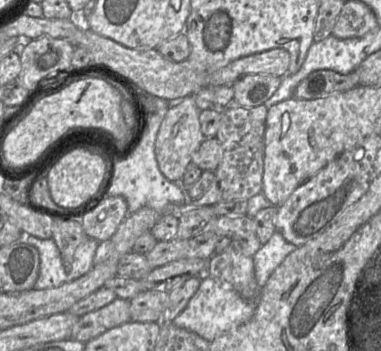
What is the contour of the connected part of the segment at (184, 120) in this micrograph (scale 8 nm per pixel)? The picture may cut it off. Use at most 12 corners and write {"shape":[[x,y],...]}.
{"shape":[[194,95],[170,107],[155,142],[160,171],[181,183],[206,139]]}

